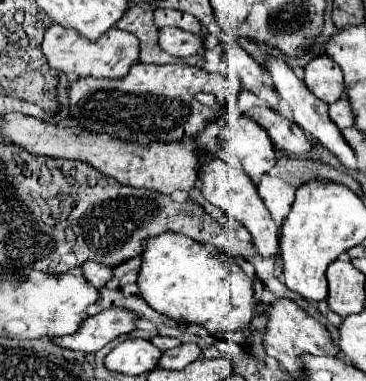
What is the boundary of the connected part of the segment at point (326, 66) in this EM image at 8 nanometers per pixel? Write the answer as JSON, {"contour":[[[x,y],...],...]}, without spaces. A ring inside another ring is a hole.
{"contour":[[[317,56],[305,66],[303,82],[311,94],[327,104],[335,102],[335,98],[341,98],[345,94],[341,70],[327,56]]]}

